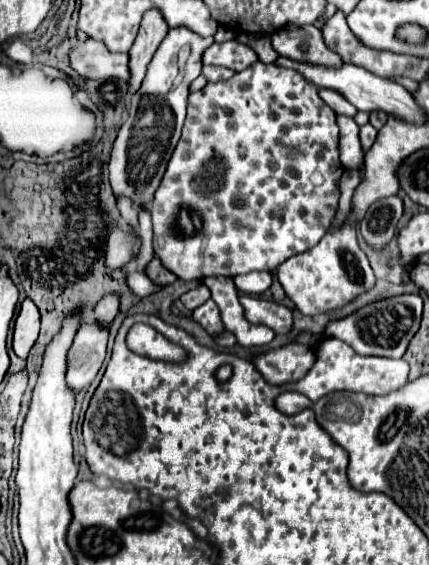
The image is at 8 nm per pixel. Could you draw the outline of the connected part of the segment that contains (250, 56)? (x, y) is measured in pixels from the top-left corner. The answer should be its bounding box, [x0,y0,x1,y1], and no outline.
[202,43,258,71]

